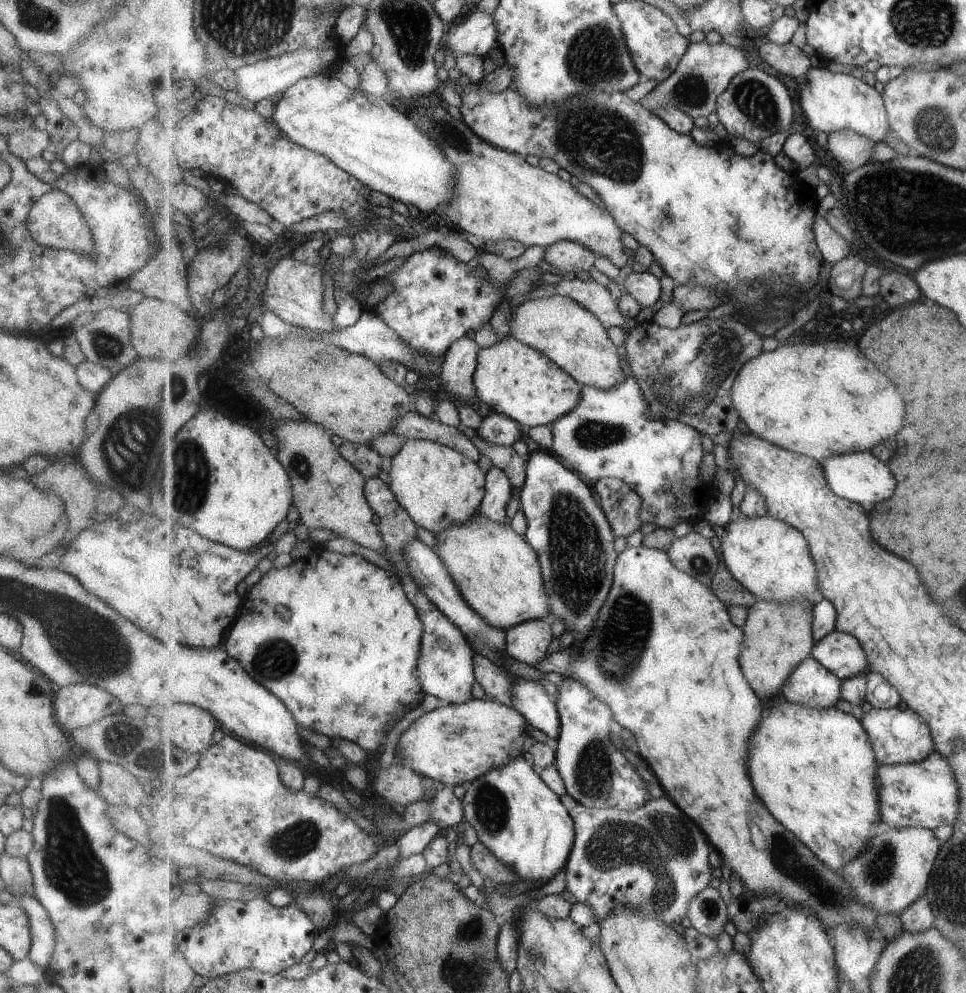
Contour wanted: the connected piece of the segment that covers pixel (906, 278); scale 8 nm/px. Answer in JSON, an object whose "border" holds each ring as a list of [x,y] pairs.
{"border":[[[905,272],[883,274],[879,295],[893,308],[903,306],[907,302],[915,303],[919,298],[922,298],[921,296],[924,296],[913,276],[905,274]]]}

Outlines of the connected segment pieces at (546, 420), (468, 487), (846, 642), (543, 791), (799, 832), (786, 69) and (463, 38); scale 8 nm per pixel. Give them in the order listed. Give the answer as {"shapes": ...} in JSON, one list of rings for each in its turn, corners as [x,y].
{"shapes":[[[[511,335],[492,348],[480,350],[474,378],[475,388],[484,405],[494,413],[517,420],[528,430],[553,424],[581,402],[582,385],[575,378],[544,353]]],[[[406,439],[392,457],[389,486],[417,527],[439,534],[480,513],[485,499],[485,474],[475,460],[455,448],[426,439]]],[[[837,630],[816,642],[811,657],[835,673],[841,681],[866,674],[869,666],[860,641],[854,635]]],[[[527,754],[519,756],[507,766],[489,770],[469,785],[462,798],[465,825],[473,826],[478,841],[489,846],[493,854],[513,868],[530,887],[548,890],[555,876],[565,872],[576,838],[570,811],[559,797],[539,776]]],[[[777,698],[775,707],[765,708],[763,718],[761,718],[761,728],[757,728],[757,740],[753,740],[753,760],[749,760],[753,772],[751,772],[751,784],[755,788],[755,792],[759,794],[759,798],[763,800],[763,804],[769,808],[769,812],[789,830],[797,836],[797,839],[807,848],[813,850],[813,854],[824,862],[832,871],[841,873],[841,870],[853,862],[855,858],[859,858],[863,852],[867,852],[867,848],[871,846],[873,840],[873,828],[882,829],[881,822],[881,806],[879,806],[879,784],[877,784],[877,770],[879,770],[879,762],[876,758],[876,752],[873,750],[871,740],[869,740],[868,732],[865,730],[861,719],[857,720],[852,714],[845,714],[837,708],[809,708],[805,704],[795,704],[785,698]]],[[[792,40],[788,44],[765,42],[759,48],[759,55],[771,68],[780,74],[800,81],[811,70],[811,60]]],[[[473,12],[466,22],[453,25],[447,31],[446,44],[448,52],[454,57],[461,54],[485,56],[487,52],[500,48],[501,30],[495,14]]]]}

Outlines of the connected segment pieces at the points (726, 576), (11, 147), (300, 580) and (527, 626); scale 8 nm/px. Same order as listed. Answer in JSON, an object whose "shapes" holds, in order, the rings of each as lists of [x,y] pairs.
{"shapes":[[[[724,564],[719,566],[711,588],[712,592],[728,607],[739,606],[749,609],[751,606],[755,606],[755,602],[758,600],[755,594],[752,594],[733,577]]],[[[27,128],[25,131],[13,132],[7,138],[7,150],[11,156],[21,162],[40,156],[49,147],[49,134],[45,130]]],[[[317,545],[313,550],[315,550],[313,558],[297,560],[295,564],[289,564],[286,568],[272,568],[260,578],[260,581],[249,592],[249,596],[240,610],[238,620],[228,631],[228,635],[223,641],[223,648],[229,656],[233,656],[240,662],[240,665],[244,666],[251,677],[283,701],[283,704],[295,716],[300,727],[319,732],[332,740],[349,740],[361,746],[365,751],[377,752],[381,748],[383,738],[399,721],[399,718],[418,707],[426,695],[417,680],[417,660],[421,656],[421,642],[423,642],[425,633],[424,624],[416,606],[409,600],[402,581],[393,571],[383,570],[363,556],[345,556],[328,552],[321,545]]],[[[529,620],[517,627],[509,628],[505,632],[505,648],[508,657],[512,657],[519,663],[525,663],[530,667],[537,667],[549,655],[549,646],[553,644],[553,632],[551,632],[551,622],[548,620]]]]}

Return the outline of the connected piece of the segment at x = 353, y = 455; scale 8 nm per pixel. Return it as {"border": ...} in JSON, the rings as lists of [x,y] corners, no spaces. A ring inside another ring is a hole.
{"border":[[[344,441],[339,452],[345,460],[355,465],[365,478],[378,478],[383,470],[383,456],[365,444]]]}

